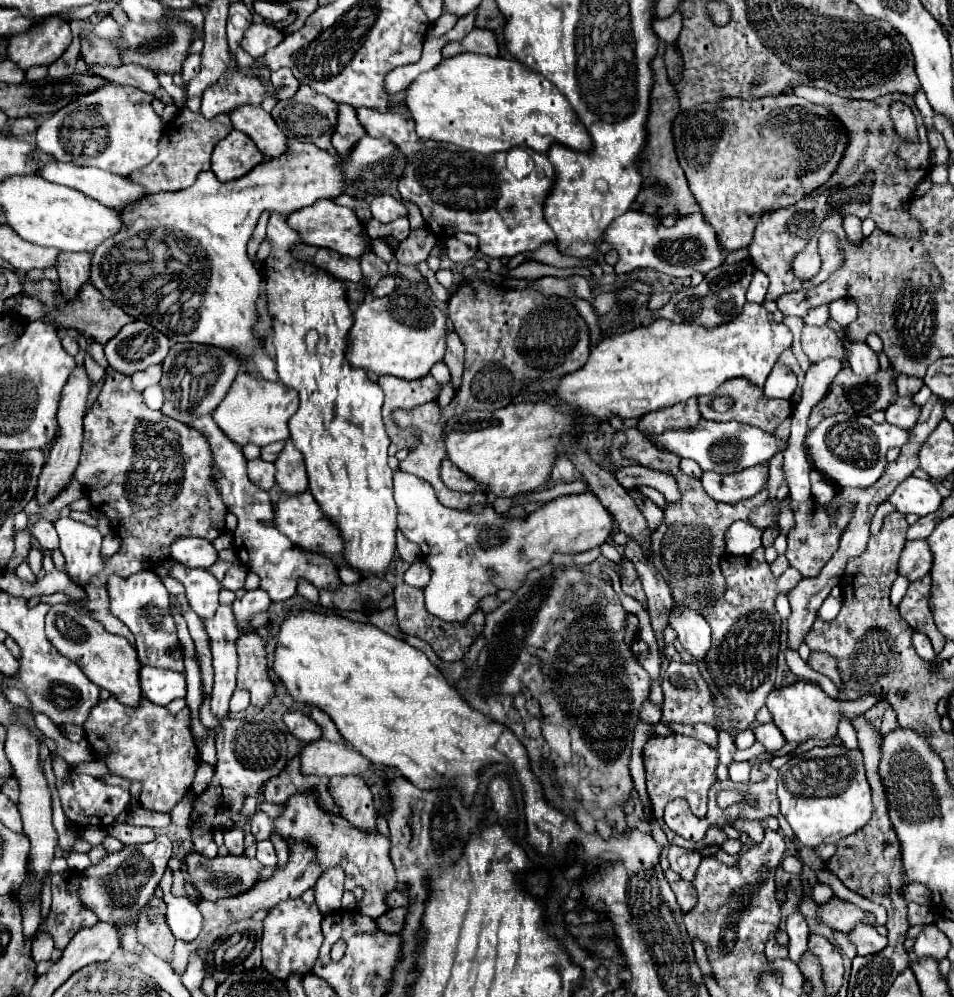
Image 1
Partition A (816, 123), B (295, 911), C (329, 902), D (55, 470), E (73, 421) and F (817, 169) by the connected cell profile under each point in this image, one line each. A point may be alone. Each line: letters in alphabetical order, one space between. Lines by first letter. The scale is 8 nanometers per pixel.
A F
B
C
D E

